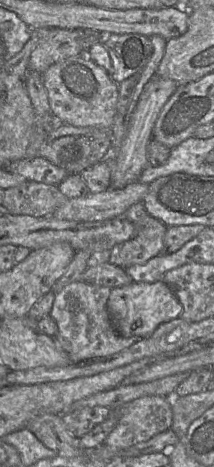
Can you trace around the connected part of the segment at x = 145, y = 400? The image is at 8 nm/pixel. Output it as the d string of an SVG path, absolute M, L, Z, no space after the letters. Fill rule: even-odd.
M162 396L141 397L111 410L111 413L117 417L117 425L104 445L115 449L148 441L171 429L173 424L172 400Z

